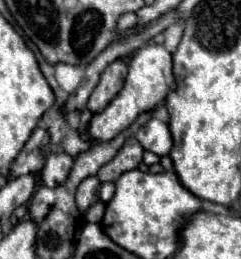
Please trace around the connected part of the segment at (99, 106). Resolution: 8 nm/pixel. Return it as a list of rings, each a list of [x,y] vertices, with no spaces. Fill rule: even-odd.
[[[117,60],[113,64],[109,64],[97,84],[97,88],[93,90],[93,94],[89,96],[89,102],[87,102],[87,108],[97,114],[97,112],[103,112],[105,106],[117,96],[117,92],[123,88],[123,82],[125,82],[125,76],[127,76],[127,64],[123,60]]]

